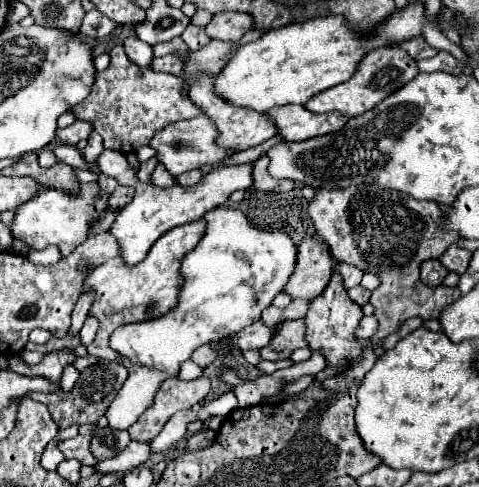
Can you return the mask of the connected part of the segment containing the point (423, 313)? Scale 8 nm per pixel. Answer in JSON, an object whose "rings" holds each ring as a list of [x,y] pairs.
{"rings":[[[365,183],[337,191],[317,191],[307,211],[317,235],[329,245],[339,263],[349,263],[381,279],[381,285],[369,299],[375,307],[373,315],[379,321],[379,331],[371,337],[373,347],[381,347],[381,341],[395,333],[399,323],[411,317],[439,319],[443,307],[461,297],[457,289],[429,289],[419,279],[421,263],[437,259],[457,241],[453,231],[441,231],[439,223],[445,215],[435,201],[419,201],[407,193],[389,191],[377,183]]]}

